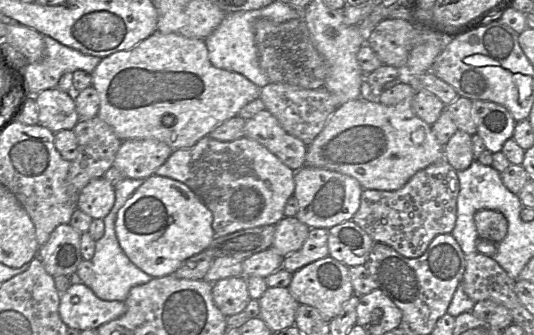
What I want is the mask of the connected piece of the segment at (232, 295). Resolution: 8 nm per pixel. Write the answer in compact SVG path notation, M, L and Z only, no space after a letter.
M243 276L228 277L213 283L212 296L215 305L226 317L243 312L251 300L247 279Z

